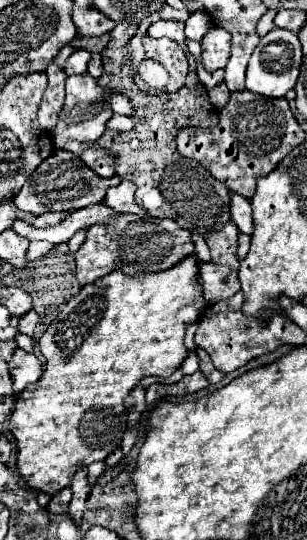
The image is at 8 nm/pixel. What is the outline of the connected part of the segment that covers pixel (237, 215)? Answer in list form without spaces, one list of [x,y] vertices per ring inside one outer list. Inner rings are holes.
[[[231,192],[231,220],[237,224],[241,234],[251,234],[253,232],[253,218],[251,218],[251,204],[247,198]]]

